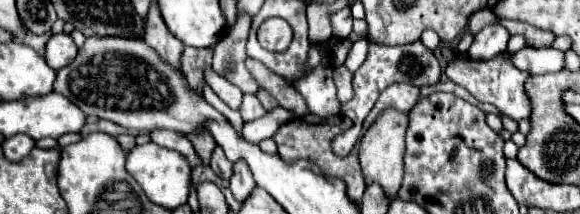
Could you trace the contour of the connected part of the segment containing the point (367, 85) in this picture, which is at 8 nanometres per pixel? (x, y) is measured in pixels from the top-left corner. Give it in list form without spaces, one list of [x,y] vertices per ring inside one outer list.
[[[420,40],[404,44],[404,46],[386,46],[386,44],[368,42],[368,56],[364,64],[354,72],[354,98],[342,104],[340,113],[350,118],[354,124],[362,126],[362,120],[368,116],[376,104],[380,92],[388,88],[390,84],[404,82],[404,84],[412,84],[420,88],[420,86],[436,84],[438,80],[440,80],[440,64],[434,52],[428,50]]]

